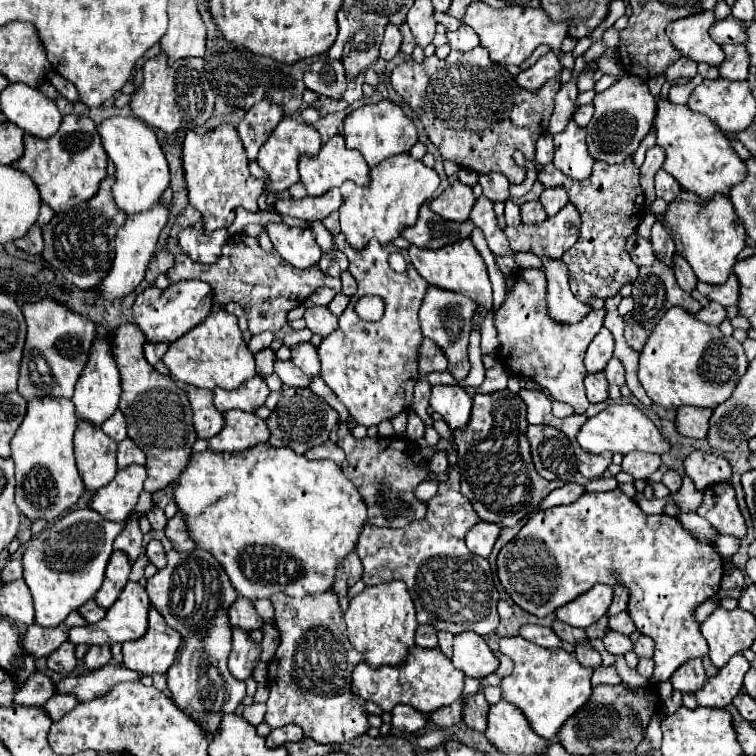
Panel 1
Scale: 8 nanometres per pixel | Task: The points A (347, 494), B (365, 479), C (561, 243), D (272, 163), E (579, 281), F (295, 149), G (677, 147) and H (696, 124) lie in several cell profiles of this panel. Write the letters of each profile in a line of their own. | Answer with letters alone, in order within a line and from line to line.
A
B
C
D F
E
G H

